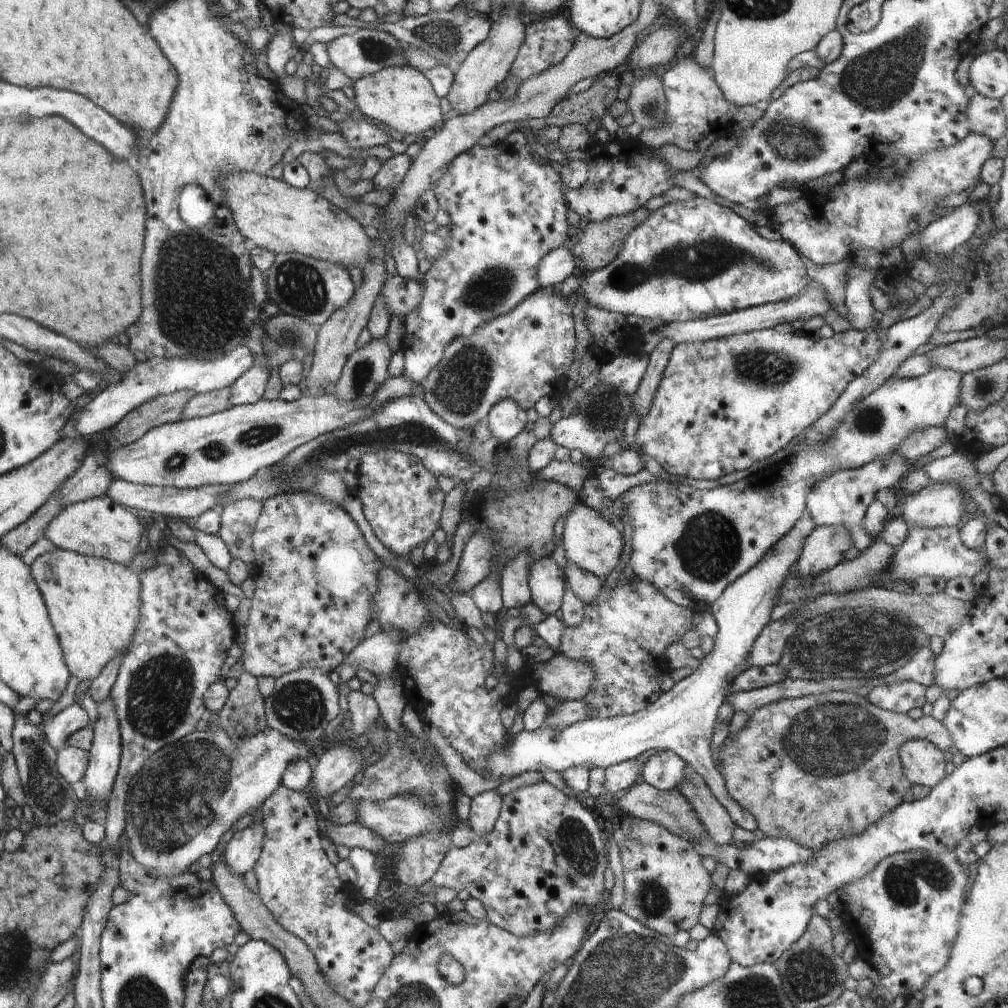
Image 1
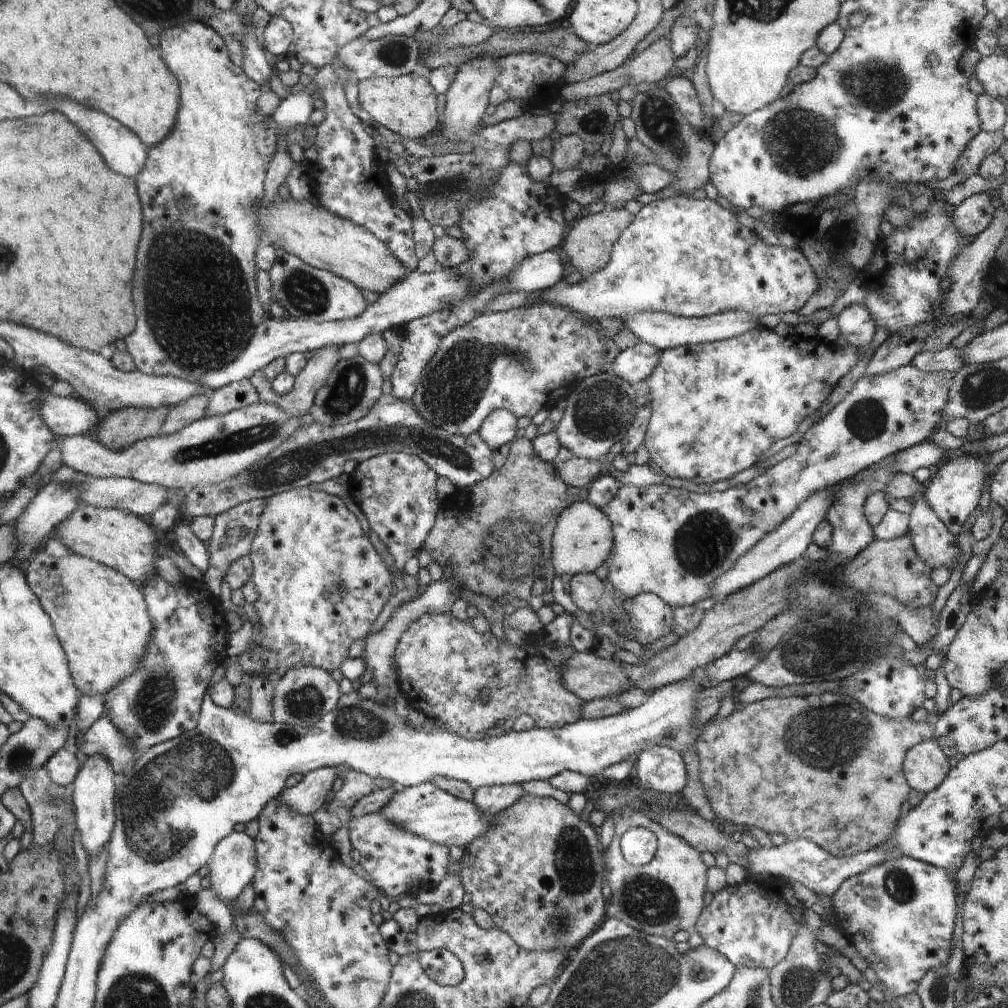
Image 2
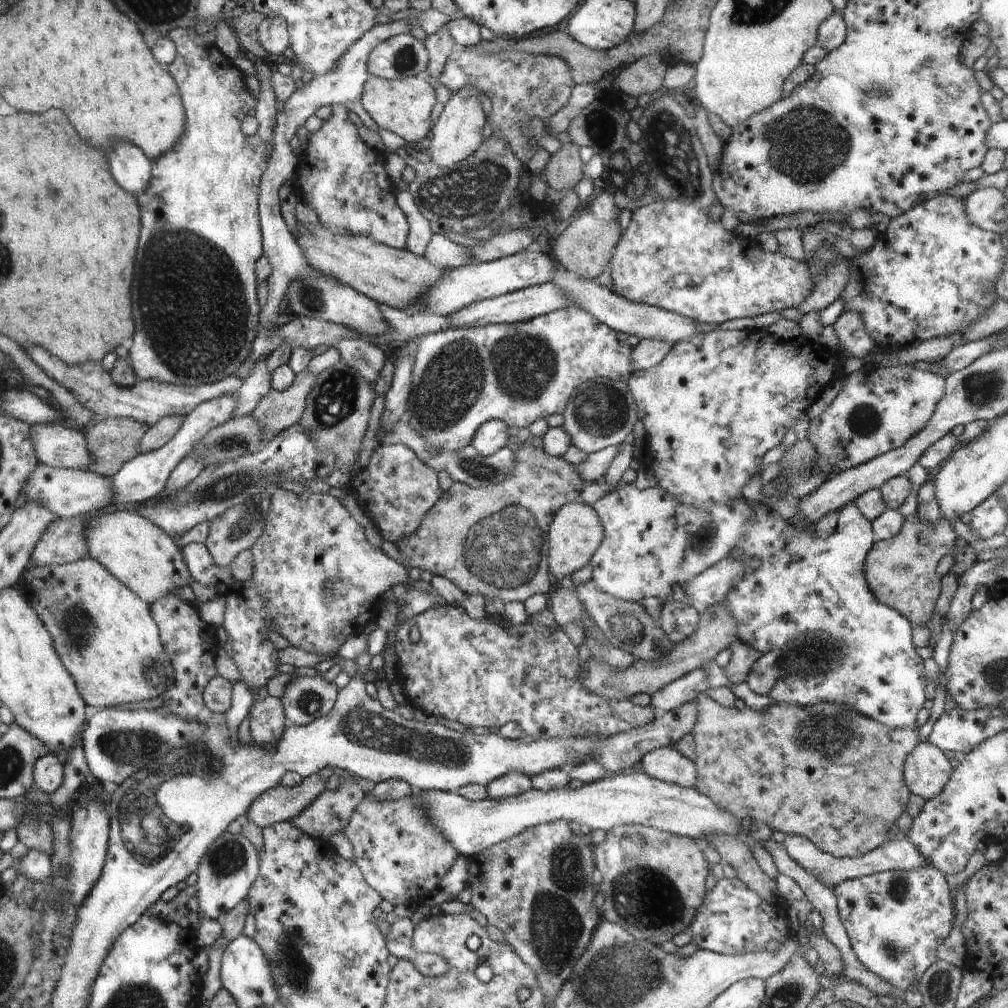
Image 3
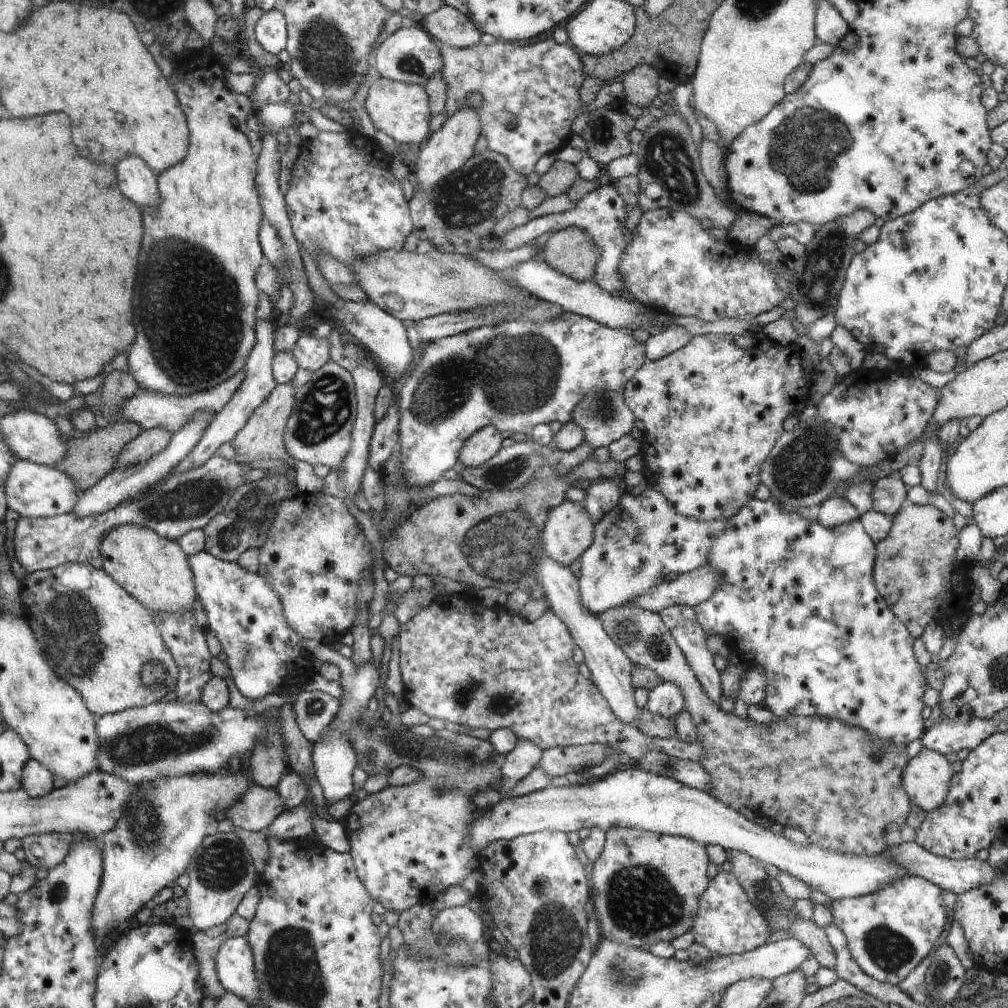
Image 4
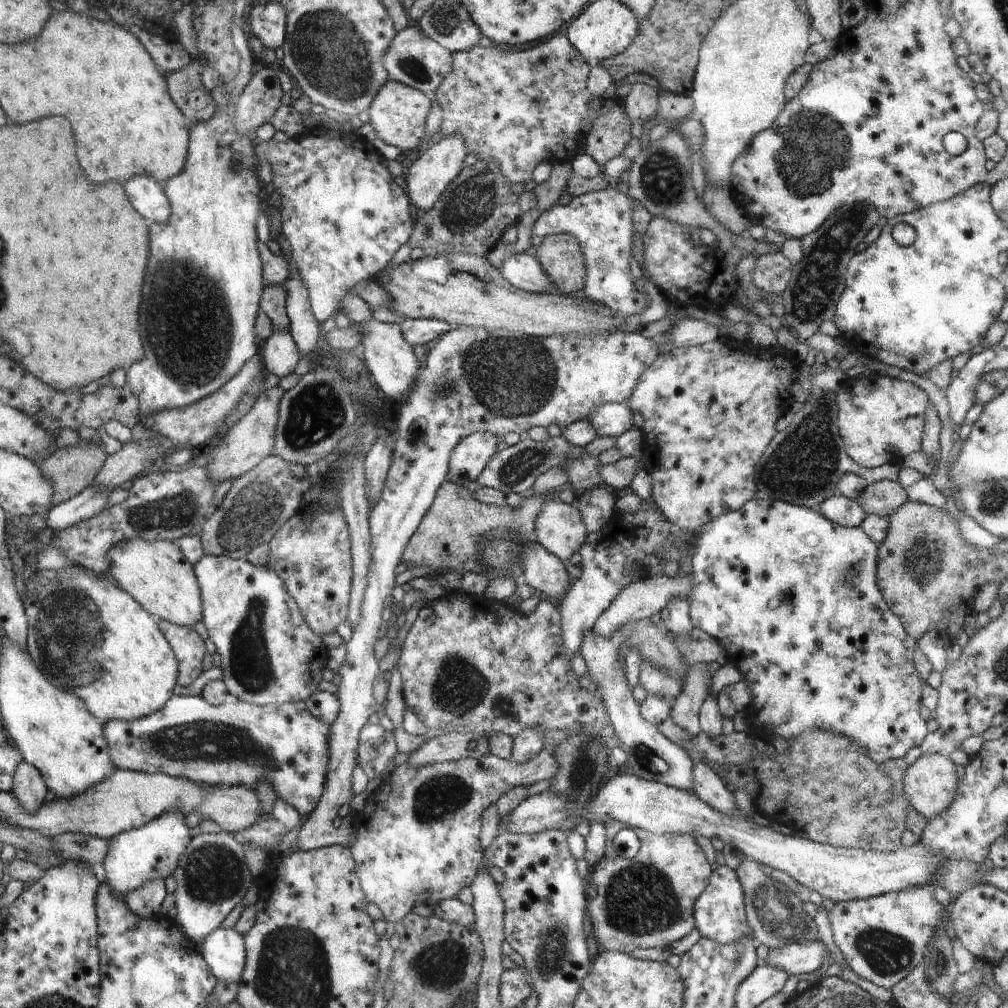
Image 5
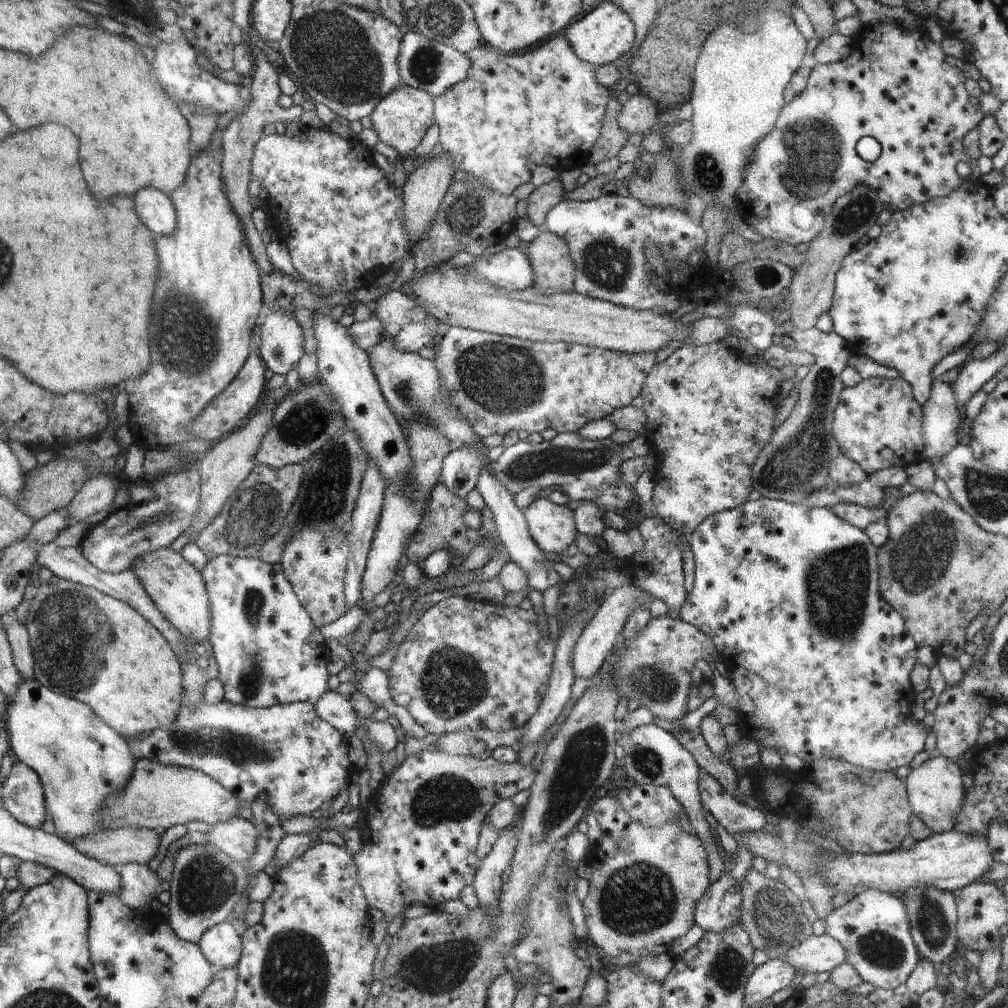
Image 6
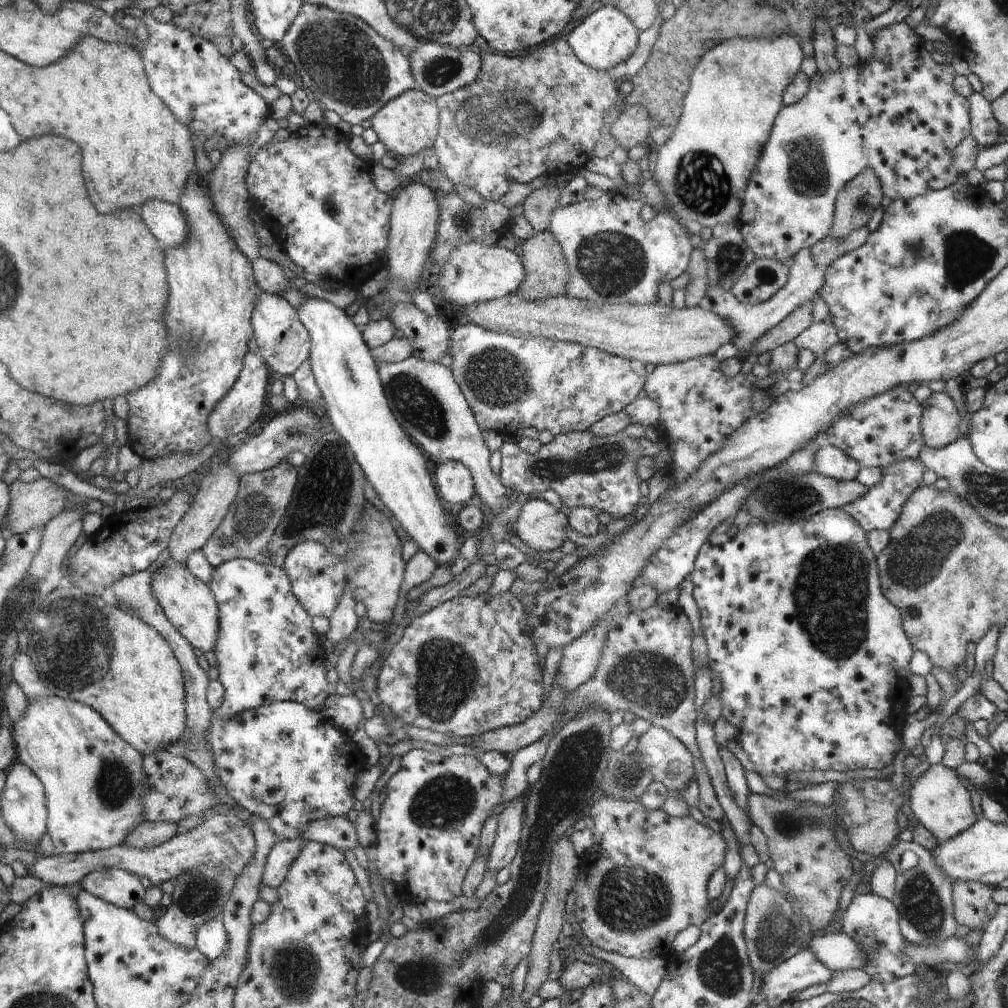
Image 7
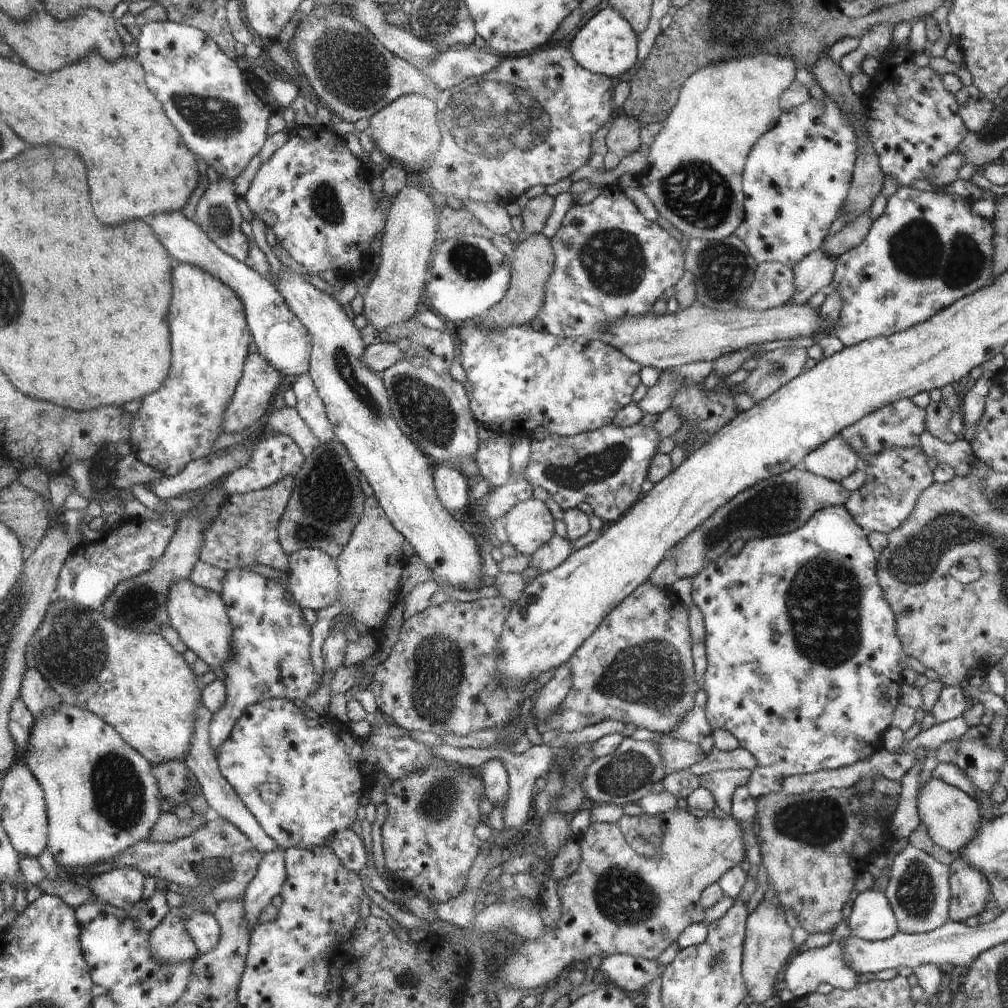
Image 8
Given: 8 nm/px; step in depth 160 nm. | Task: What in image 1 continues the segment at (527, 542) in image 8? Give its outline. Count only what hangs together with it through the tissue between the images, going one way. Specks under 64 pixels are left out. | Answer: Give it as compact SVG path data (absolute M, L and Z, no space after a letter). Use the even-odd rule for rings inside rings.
M576 501L568 514L563 531L565 555L568 561L575 562L584 570L590 571L602 580L616 568L622 554L622 534L610 521L606 522L599 512Z

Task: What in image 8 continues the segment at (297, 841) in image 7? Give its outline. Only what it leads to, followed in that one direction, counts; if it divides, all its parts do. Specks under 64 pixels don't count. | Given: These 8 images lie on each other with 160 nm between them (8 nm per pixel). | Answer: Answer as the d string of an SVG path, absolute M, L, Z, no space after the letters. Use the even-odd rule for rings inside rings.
M278 847L264 854L263 862L259 866L255 880L247 886L247 890L243 894L250 930L258 924L257 918L260 912L271 903L276 894L282 892L287 880L285 852L286 850Z

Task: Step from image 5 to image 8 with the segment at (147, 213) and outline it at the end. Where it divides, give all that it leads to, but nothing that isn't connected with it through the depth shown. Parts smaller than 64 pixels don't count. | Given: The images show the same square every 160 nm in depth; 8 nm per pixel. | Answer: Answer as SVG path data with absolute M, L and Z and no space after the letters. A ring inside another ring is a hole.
M182 211L156 214L156 218L148 218L152 228L159 235L160 242L167 247L172 258L178 263L199 266L212 273L216 278L228 284L241 298L247 315L247 325L252 331L255 351L271 363L284 378L295 379L309 371L312 351L312 336L300 319L288 308L279 287L252 270L246 263L236 260L214 244L203 228L193 219L188 219Z

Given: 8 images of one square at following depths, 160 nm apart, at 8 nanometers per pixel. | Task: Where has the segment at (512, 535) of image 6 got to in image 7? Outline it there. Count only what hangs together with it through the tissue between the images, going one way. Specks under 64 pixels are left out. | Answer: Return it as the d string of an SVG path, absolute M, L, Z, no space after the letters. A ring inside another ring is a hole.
M411 355L402 361L380 363L380 378L386 388L388 406L395 418L407 430L420 448L433 458L436 464L455 460L464 463L474 476L475 494L489 506L494 514L506 510L508 489L500 484L500 478L490 470L490 452L478 430L478 420L470 403L456 382L455 375L445 365Z

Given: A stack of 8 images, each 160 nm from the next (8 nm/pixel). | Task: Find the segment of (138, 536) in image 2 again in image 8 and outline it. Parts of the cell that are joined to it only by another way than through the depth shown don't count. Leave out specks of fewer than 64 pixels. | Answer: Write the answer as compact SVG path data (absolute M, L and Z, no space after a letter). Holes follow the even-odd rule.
M190 578L184 579L171 586L167 611L170 615L169 625L178 632L187 648L195 652L196 656L202 658L211 668L223 668L232 654L233 628L222 596L216 591L196 586Z

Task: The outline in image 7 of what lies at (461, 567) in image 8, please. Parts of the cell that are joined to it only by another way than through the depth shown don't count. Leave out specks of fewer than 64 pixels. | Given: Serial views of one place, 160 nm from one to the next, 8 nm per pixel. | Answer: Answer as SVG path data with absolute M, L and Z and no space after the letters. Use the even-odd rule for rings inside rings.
M306 296L305 301L297 308L297 315L306 327L312 342L308 359L325 402L327 426L348 441L359 465L367 472L368 480L376 494L419 548L426 551L426 554L429 554L438 565L452 564L452 560L458 558L456 534L448 526L446 514L436 494L437 488L434 488L434 482L432 482L433 476L428 474L424 456L412 444L407 432L404 432L404 426L395 418L391 408L388 408L386 388L383 382L380 382L379 372L376 372L374 358L366 348L367 342L364 342L363 334L360 334L354 322L340 308L336 308L326 299Z

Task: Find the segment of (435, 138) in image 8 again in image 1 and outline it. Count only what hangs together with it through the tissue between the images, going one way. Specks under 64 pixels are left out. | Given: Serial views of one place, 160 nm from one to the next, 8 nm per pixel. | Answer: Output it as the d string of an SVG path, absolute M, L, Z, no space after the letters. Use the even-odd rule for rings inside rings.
M406 63L401 67L386 67L374 74L363 76L353 82L355 101L358 110L376 122L382 122L389 129L394 128L404 134L422 136L424 130L433 128L440 122L440 100L431 81L418 72L416 67Z

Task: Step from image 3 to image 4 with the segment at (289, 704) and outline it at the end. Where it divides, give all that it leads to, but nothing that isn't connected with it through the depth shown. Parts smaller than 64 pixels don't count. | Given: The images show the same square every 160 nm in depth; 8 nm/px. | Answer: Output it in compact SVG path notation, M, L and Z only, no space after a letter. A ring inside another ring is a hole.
M301 689L293 703L296 722L302 734L312 743L317 743L323 731L336 718L341 700L324 691Z

